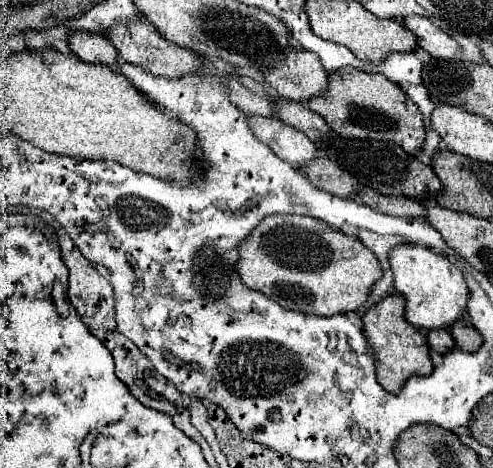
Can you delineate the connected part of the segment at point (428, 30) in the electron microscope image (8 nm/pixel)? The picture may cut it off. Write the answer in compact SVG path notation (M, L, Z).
M406 16L402 18L404 26L418 38L418 46L424 48L434 58L452 60L458 56L458 44L440 28L436 28L424 16Z

